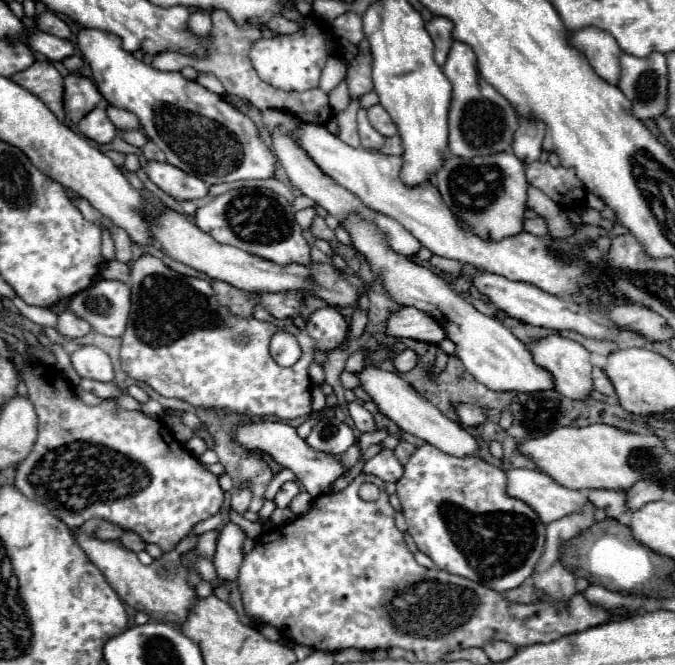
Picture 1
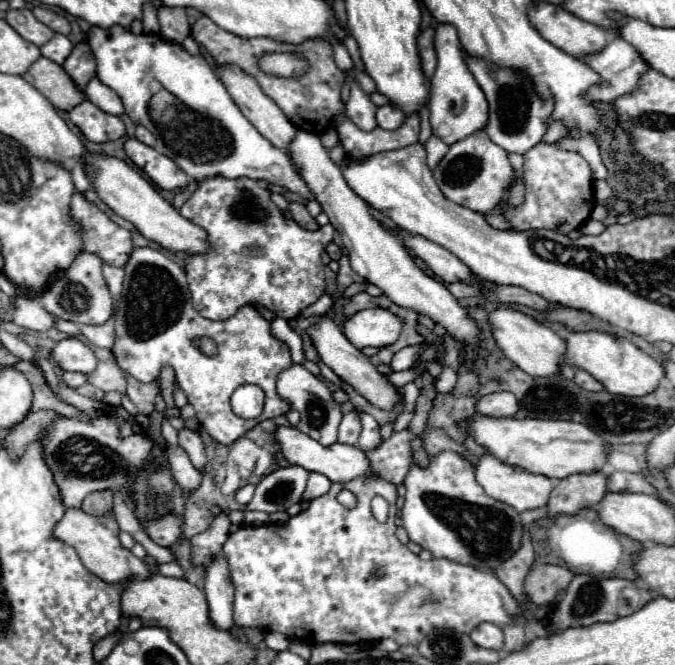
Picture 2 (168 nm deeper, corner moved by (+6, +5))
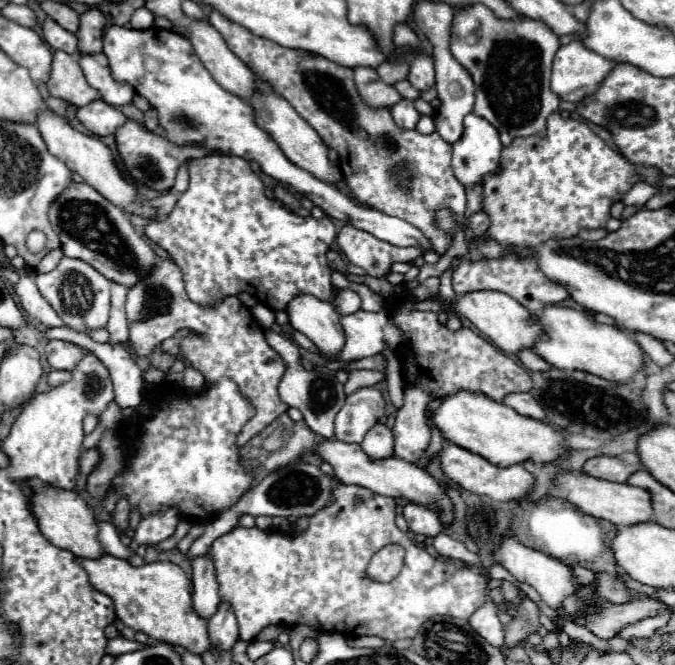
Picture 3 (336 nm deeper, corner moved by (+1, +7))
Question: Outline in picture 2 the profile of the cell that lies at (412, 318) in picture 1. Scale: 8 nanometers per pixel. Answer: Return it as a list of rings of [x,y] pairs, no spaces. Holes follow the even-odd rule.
[[[364,309],[344,323],[346,339],[356,347],[386,347],[392,345],[404,327],[404,321],[388,309]]]

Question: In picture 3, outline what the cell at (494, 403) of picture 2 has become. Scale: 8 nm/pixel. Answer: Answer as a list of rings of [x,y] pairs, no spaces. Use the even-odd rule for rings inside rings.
[[[511,393],[503,399],[505,405],[513,407],[519,415],[525,415],[525,417],[533,417],[537,421],[545,421],[549,423],[543,407],[539,407],[539,403],[529,395],[529,393]]]

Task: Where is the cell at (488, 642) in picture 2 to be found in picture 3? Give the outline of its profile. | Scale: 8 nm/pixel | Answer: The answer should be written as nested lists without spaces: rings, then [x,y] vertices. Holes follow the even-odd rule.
[[[493,601],[483,603],[483,607],[479,607],[471,619],[469,625],[491,645],[495,647],[503,647],[503,625],[497,617],[497,607]]]

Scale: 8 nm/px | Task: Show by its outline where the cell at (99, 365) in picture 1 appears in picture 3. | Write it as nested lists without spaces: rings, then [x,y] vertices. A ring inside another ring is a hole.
[[[49,341],[45,345],[45,355],[47,355],[47,363],[53,369],[71,371],[83,357],[83,349],[79,349],[73,343],[67,343],[67,341]]]

